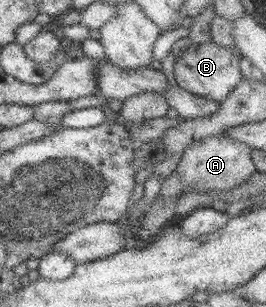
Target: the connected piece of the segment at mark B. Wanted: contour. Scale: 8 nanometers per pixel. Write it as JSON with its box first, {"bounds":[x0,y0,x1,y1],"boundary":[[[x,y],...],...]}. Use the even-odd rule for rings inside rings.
{"bounds":[174,42,244,103],"boundary":[[[213,42],[191,45],[189,48],[181,50],[176,56],[174,77],[181,88],[220,103],[244,79],[240,71],[240,60],[242,58],[239,49],[234,45],[221,47]]]}

